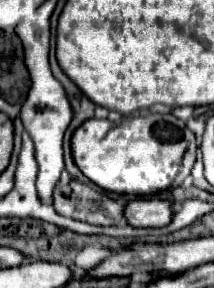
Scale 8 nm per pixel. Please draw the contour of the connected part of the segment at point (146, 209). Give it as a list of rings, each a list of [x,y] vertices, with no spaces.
[[[136,198],[130,200],[126,210],[126,220],[136,228],[164,228],[172,222],[172,202],[162,198]]]

